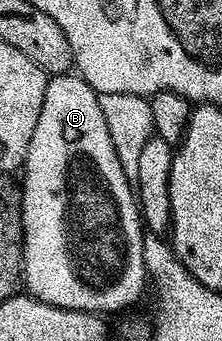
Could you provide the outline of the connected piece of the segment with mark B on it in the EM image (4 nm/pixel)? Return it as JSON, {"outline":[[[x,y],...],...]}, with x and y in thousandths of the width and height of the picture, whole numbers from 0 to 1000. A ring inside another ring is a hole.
{"outline":[[[347,214],[212,229],[180,355],[162,355],[162,390],[144,390],[144,413],[126,425],[108,499],[95,504],[95,513],[104,510],[99,525],[90,513],[99,551],[99,815],[113,850],[131,862],[239,900],[324,906],[329,912],[419,912],[428,918],[550,909],[563,915],[586,906],[563,906],[563,900],[595,897],[635,871],[640,850],[653,842],[662,850],[667,842],[667,809],[649,777],[649,724],[640,718],[649,657],[622,613],[608,557],[595,551],[595,537],[559,513],[541,466],[523,455],[523,437],[509,434],[500,393],[486,390],[486,364],[468,355],[441,282],[441,270],[414,264]]]}

